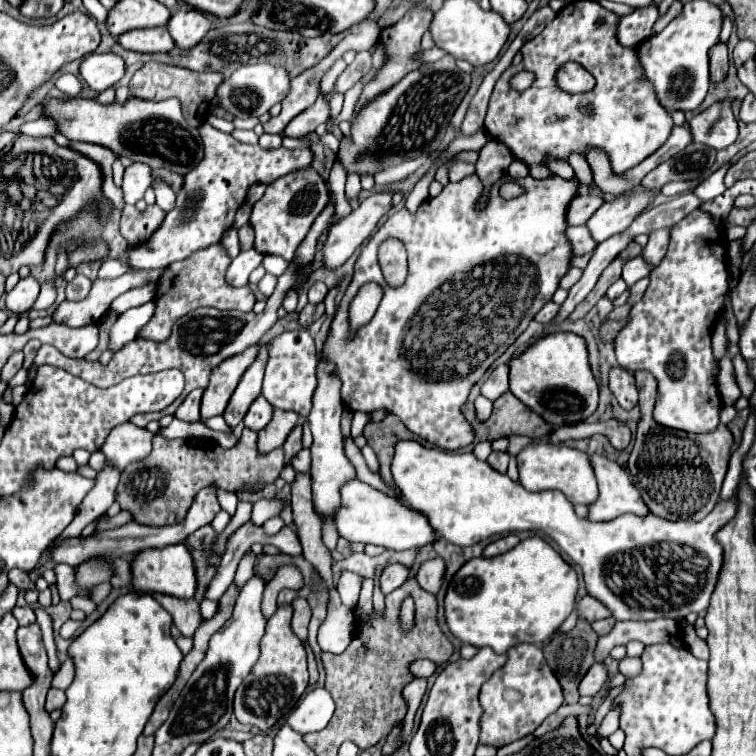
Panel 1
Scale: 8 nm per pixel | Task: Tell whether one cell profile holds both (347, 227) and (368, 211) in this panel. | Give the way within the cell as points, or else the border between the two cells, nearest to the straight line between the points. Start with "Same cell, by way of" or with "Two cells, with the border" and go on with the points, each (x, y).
Same cell, by way of (357, 218)

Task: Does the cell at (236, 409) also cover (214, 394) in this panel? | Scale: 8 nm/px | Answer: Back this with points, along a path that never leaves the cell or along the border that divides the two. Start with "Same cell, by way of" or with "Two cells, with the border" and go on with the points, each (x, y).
Two cells, with the border (223, 415), (236, 386), (239, 384), (240, 378), (250, 367), (250, 364), (254, 363), (259, 352), (259, 346)

